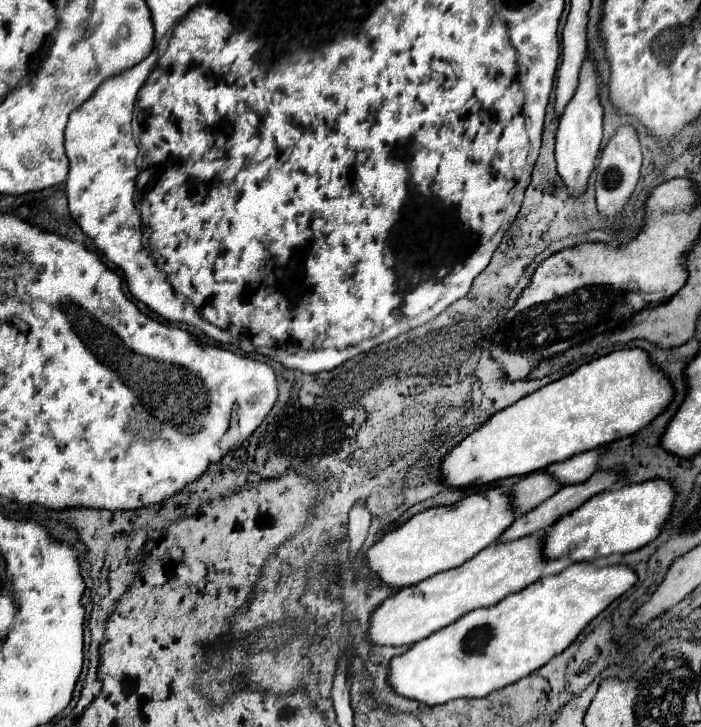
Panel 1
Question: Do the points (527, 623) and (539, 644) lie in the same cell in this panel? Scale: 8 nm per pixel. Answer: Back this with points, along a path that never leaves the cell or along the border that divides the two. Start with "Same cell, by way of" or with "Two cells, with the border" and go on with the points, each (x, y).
Same cell, by way of (530, 634)

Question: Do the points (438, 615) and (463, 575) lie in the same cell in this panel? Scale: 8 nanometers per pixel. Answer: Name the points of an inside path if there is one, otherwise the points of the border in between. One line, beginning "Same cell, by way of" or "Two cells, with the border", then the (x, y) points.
Same cell, by way of (461, 593)

